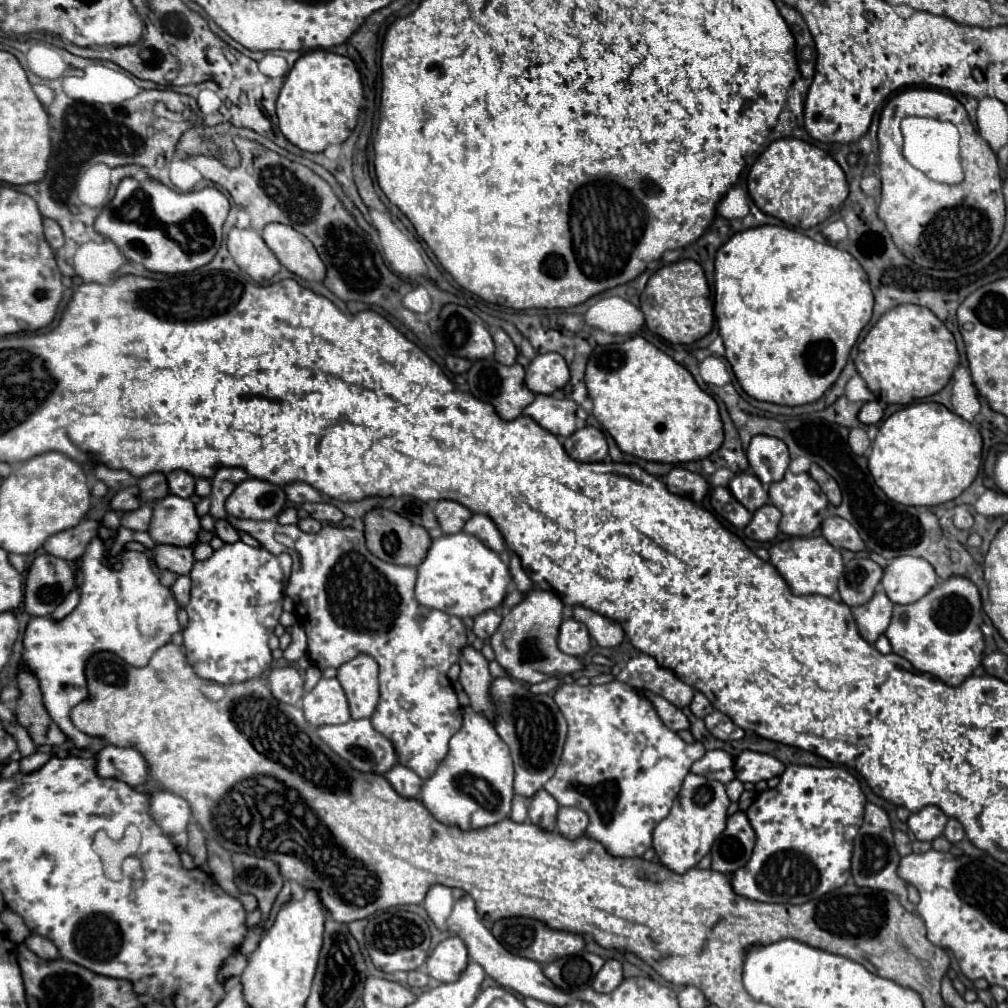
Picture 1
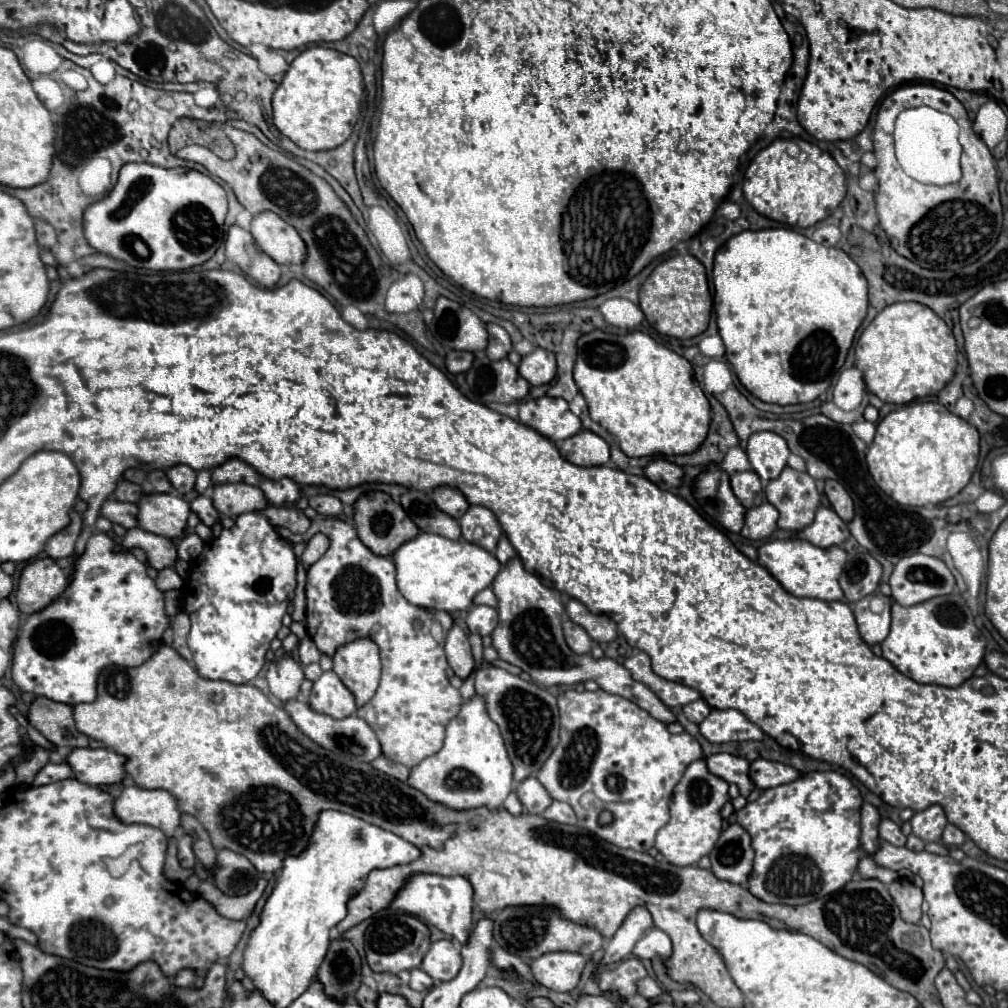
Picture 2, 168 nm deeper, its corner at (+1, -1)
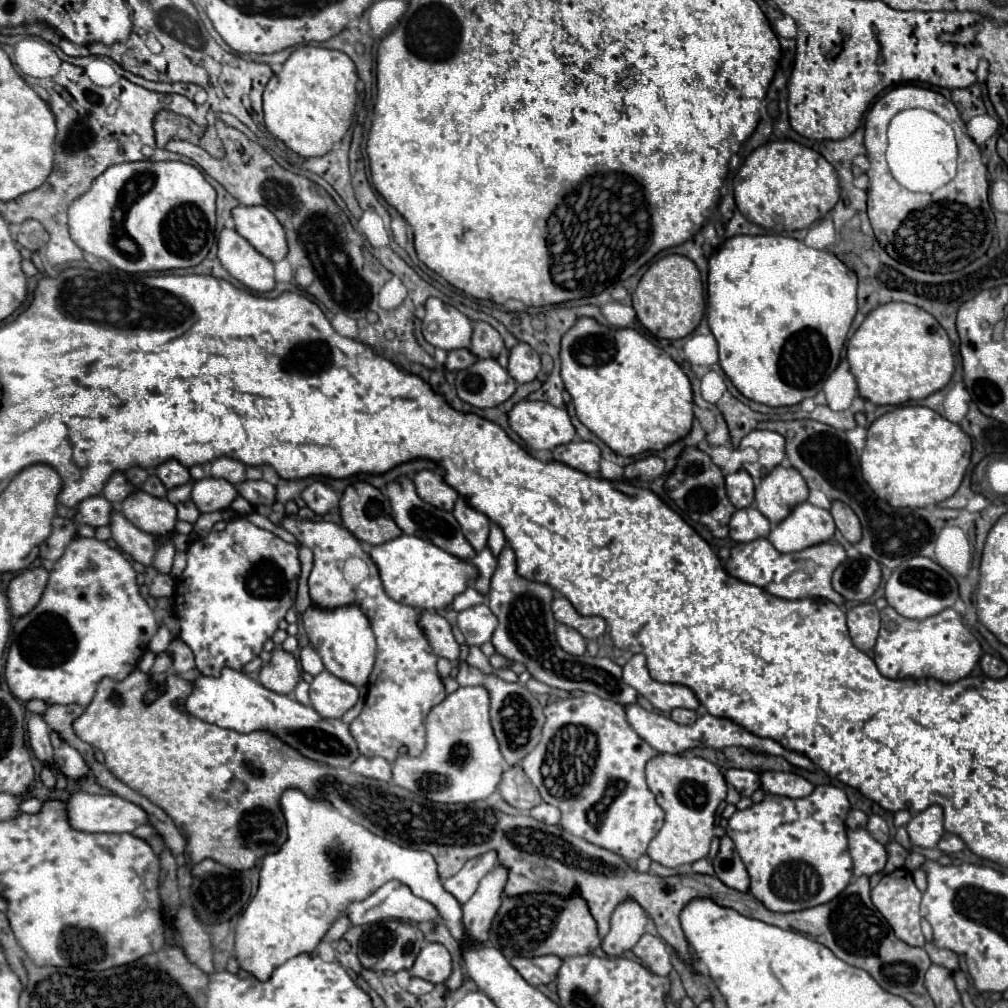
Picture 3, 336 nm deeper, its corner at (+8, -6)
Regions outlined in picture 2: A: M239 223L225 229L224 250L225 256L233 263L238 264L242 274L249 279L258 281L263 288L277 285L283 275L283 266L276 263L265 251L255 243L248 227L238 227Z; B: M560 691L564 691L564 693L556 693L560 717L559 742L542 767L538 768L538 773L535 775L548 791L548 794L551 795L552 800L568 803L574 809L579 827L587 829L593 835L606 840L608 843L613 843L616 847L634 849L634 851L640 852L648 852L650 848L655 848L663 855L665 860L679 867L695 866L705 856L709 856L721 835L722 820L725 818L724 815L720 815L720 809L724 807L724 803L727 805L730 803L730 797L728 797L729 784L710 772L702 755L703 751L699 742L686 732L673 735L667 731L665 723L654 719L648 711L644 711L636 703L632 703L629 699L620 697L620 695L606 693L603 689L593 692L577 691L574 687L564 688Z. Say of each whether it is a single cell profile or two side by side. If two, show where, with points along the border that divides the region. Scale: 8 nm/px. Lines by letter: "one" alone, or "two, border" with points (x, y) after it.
A: one
B: two, border (703, 757), (694, 760), (674, 785), (668, 803), (669, 819), (655, 835), (654, 847)

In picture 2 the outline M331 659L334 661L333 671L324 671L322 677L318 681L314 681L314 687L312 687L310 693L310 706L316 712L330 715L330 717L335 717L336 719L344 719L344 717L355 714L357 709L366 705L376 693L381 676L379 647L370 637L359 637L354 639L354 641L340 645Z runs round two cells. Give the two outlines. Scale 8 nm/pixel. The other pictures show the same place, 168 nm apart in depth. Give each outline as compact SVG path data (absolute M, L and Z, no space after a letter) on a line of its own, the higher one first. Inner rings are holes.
M359 637L336 649L333 671L354 695L358 708L372 699L381 676L378 644L370 637Z
M324 671L310 693L310 706L316 712L330 715L336 719L344 719L358 709L352 691L342 683L334 671Z

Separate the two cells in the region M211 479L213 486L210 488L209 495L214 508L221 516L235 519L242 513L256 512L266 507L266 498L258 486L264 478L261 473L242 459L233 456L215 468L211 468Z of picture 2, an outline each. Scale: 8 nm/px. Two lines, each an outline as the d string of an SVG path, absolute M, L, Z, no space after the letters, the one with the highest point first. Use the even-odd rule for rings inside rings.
M233 456L224 460L222 464L211 468L211 479L213 484L221 483L243 483L259 485L264 478L249 463L245 463L242 459Z
M243 481L213 484L209 495L214 508L221 516L234 519L242 513L262 510L267 504L258 485L243 483Z

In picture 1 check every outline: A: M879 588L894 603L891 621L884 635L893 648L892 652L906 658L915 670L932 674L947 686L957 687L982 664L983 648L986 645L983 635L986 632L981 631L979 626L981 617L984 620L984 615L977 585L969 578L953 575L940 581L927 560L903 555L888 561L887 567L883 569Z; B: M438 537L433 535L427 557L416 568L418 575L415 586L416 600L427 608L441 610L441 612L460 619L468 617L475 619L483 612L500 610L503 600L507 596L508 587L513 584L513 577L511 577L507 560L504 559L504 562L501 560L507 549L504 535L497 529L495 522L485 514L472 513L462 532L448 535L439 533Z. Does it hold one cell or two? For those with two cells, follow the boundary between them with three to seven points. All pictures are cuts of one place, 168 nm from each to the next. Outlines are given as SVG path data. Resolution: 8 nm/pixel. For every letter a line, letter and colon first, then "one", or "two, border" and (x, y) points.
A: two, border (939, 580), (916, 601), (894, 604)
B: two, border (462, 532), (471, 533), (485, 545), (502, 554)

